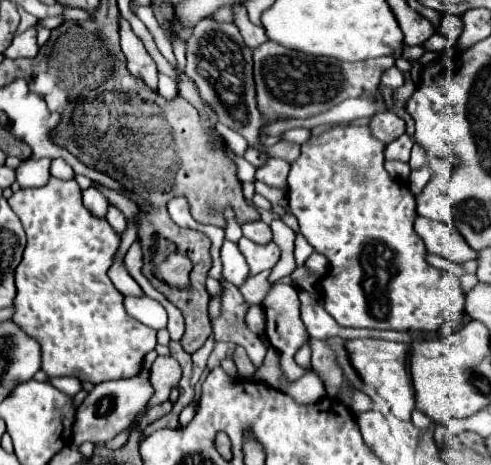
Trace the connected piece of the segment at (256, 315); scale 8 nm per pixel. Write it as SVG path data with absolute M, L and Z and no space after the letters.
M252 306L246 314L246 324L254 334L262 334L264 332L264 310L262 306Z

